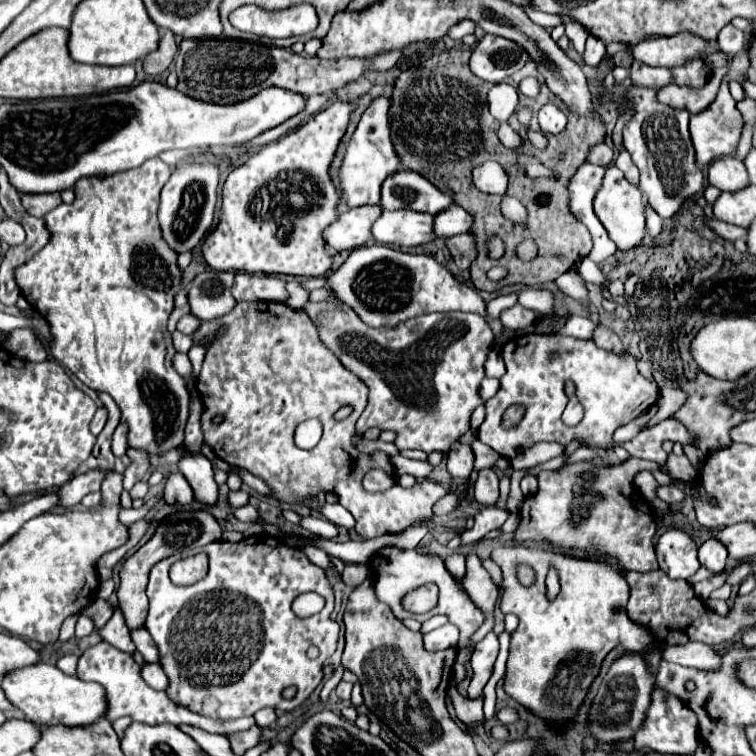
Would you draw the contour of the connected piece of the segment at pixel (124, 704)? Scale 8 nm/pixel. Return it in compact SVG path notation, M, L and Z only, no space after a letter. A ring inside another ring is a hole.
M99 642L91 648L87 648L77 664L77 678L85 680L85 682L99 682L105 688L105 698L107 698L107 710L105 710L105 720L113 722L121 716L129 716L135 722L143 722L143 724L191 724L197 726L205 732L211 734L233 734L233 732L241 732L247 730L255 724L255 718L237 718L237 720L213 720L207 716L201 716L197 712L191 712L179 704L175 704L165 692L155 692L153 688L149 688L149 684L143 680L141 676L141 666L133 660L131 654L117 650L115 646L107 644L107 642ZM105 674L105 676L99 676Z

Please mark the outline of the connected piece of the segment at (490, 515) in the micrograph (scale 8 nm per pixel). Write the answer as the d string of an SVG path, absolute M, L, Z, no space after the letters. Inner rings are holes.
M483 506L483 508L475 514L475 526L461 536L463 546L475 544L475 542L477 542L479 538L483 538L487 532L499 528L505 520L507 520L507 512L505 512L505 510L501 510L501 508L497 508L497 506Z

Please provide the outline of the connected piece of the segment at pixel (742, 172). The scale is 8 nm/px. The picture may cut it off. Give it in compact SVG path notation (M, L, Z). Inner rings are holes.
M721 156L711 162L707 180L711 186L717 186L723 192L735 192L749 184L745 164L735 156Z

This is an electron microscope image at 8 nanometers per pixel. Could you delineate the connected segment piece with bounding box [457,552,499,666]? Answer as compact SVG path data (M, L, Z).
M471 552L466 558L466 573L463 578L463 586L467 590L467 594L471 596L471 600L485 612L487 620L485 624L471 636L469 640L469 646L467 648L461 648L457 650L457 662L467 666L471 662L471 654L473 654L473 648L483 640L483 636L487 632L491 632L493 628L493 606L495 606L495 600L499 596L499 588L495 586L495 582L491 580L491 576L487 574L487 570L479 564L479 558L475 552Z

